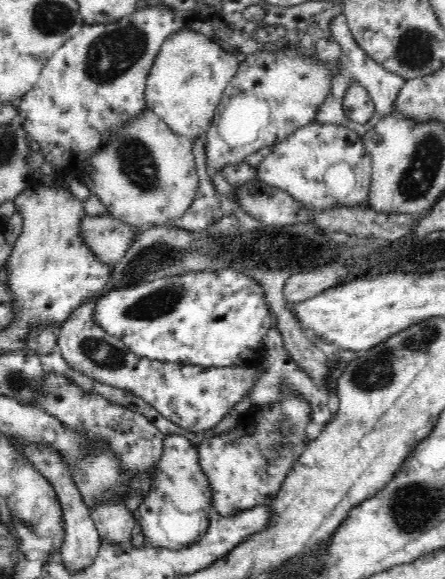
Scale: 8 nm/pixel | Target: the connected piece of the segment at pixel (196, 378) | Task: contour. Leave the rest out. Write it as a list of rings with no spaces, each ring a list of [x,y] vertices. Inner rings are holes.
[[[94,296],[86,304],[80,304],[58,328],[58,350],[76,372],[93,378],[94,382],[132,392],[152,405],[164,418],[188,432],[212,430],[235,405],[249,398],[248,394],[261,373],[255,366],[204,368],[170,363],[168,378],[168,363],[136,355],[126,344],[104,332],[95,323],[93,312],[98,297]]]

